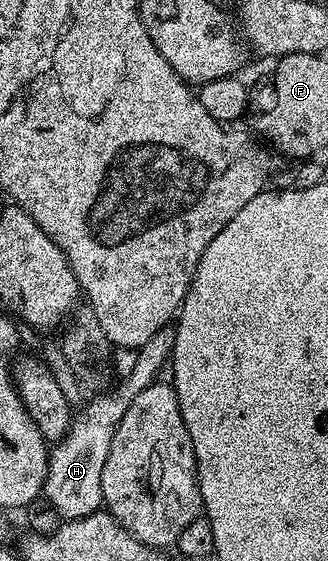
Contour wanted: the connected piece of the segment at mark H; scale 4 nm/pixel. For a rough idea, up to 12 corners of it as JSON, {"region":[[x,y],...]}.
{"region":[[167,325],[131,374],[94,395],[47,457],[43,496],[64,521],[104,507],[113,434],[168,365]]}

